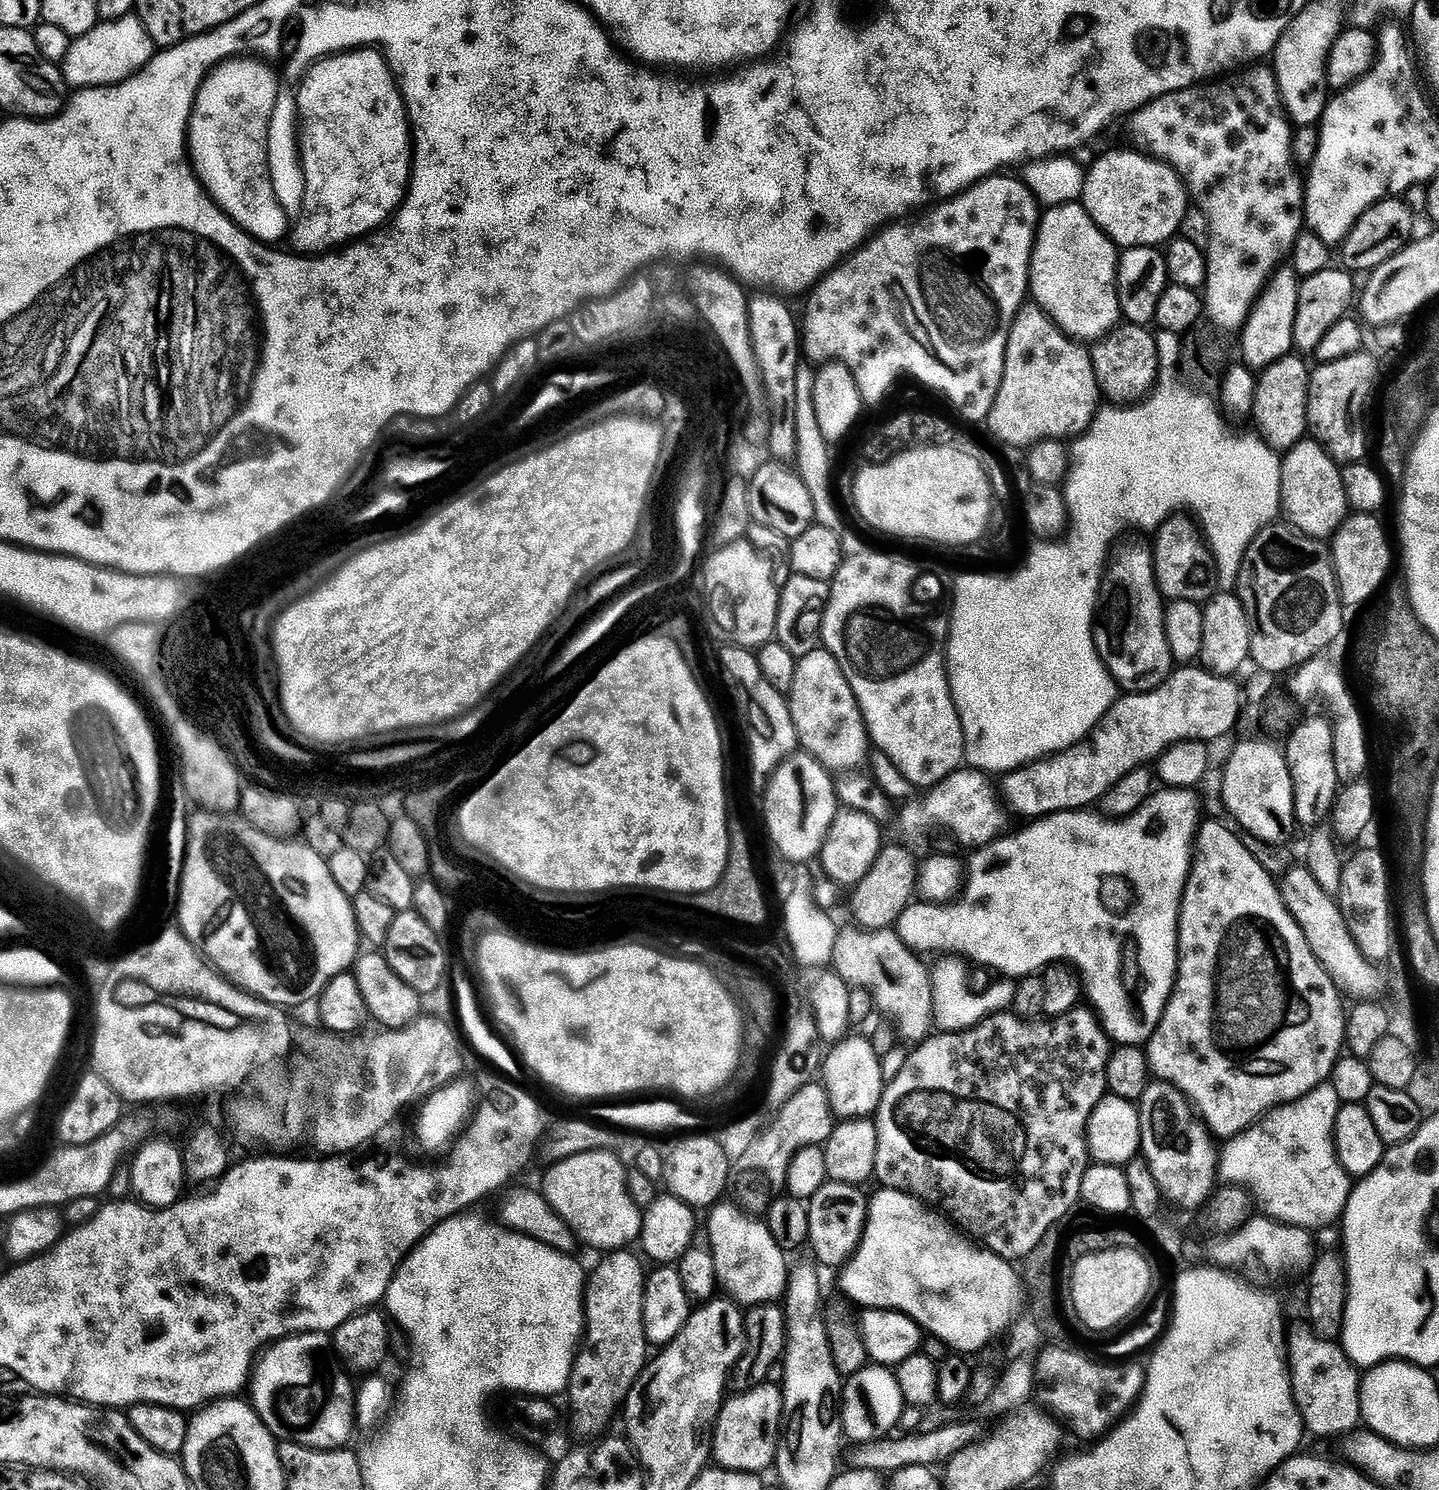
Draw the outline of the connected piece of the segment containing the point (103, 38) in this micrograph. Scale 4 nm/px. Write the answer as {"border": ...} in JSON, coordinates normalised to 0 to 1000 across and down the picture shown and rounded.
{"border":[[[92,9],[81,13],[67,15],[59,24],[51,26],[49,36],[46,36],[43,44],[44,54],[51,60],[77,59],[98,48],[106,41],[107,28],[100,14]]]}

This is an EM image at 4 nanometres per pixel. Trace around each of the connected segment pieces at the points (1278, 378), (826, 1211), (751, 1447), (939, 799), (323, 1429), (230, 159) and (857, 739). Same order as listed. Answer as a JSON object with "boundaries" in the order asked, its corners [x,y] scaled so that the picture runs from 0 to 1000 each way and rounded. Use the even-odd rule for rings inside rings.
{"boundaries":[[[[901,238],[892,239],[875,250],[873,256],[873,264],[869,277],[873,281],[872,287],[875,292],[884,301],[894,302],[910,292],[909,265],[912,259],[912,251],[908,241]]],[[[576,793],[561,806],[563,815],[563,828],[562,835],[567,840],[566,845],[573,851],[586,852],[595,842],[598,832],[600,830],[600,823],[603,822],[604,803],[600,803],[601,798],[594,795]],[[573,848],[573,850],[573,850]]],[[[523,930],[515,937],[504,939],[496,956],[496,963],[493,966],[493,977],[500,985],[507,989],[522,988],[531,989],[541,977],[541,970],[543,963],[545,938],[539,930]]],[[[668,517],[662,521],[658,521],[654,526],[650,527],[644,532],[640,542],[631,542],[626,549],[625,553],[631,561],[637,561],[644,553],[650,556],[659,556],[664,560],[667,566],[683,568],[689,566],[698,558],[698,546],[694,533],[689,530],[689,526],[686,520],[680,517]]],[[[208,894],[192,899],[180,911],[174,924],[174,942],[195,967],[213,972],[238,972],[248,958],[245,924],[232,909],[232,899],[229,895]]],[[[156,40],[145,48],[133,72],[133,83],[131,88],[132,107],[142,127],[163,150],[166,150],[174,158],[196,161],[199,144],[191,132],[186,107],[186,88],[192,71],[192,56],[186,42],[179,43],[177,40]]],[[[568,434],[563,439],[554,442],[553,460],[550,465],[548,473],[550,477],[550,487],[553,489],[555,499],[558,504],[581,519],[597,516],[595,515],[603,509],[603,502],[605,503],[603,489],[600,488],[600,481],[598,479],[593,463],[591,463],[591,458],[588,458],[588,452],[585,447],[575,438],[575,435]]]]}

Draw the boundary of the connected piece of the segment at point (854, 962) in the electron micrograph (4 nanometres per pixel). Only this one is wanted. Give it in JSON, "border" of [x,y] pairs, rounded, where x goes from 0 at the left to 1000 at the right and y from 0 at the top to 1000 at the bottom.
{"border":[[[591,622],[587,623],[582,630],[577,645],[580,652],[592,663],[601,663],[606,668],[608,679],[618,682],[625,689],[627,697],[644,698],[649,693],[648,689],[650,679],[646,648],[642,648],[639,645],[641,644],[630,636],[622,625],[600,625]]]}

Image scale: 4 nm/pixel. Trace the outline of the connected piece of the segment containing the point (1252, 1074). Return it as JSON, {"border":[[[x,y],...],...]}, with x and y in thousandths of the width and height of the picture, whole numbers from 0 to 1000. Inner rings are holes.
{"border":[[[842,550],[835,552],[830,564],[830,577],[826,586],[826,594],[820,605],[820,628],[819,629],[819,652],[817,662],[812,670],[808,683],[803,687],[802,694],[796,699],[798,716],[804,726],[814,728],[822,734],[830,742],[833,751],[843,763],[853,765],[861,760],[867,760],[874,752],[878,751],[885,744],[898,741],[910,732],[921,727],[925,723],[929,712],[935,703],[935,676],[931,672],[932,664],[929,663],[924,653],[912,639],[908,627],[892,607],[890,597],[884,591],[884,588],[873,578],[873,574],[851,553]]]}

